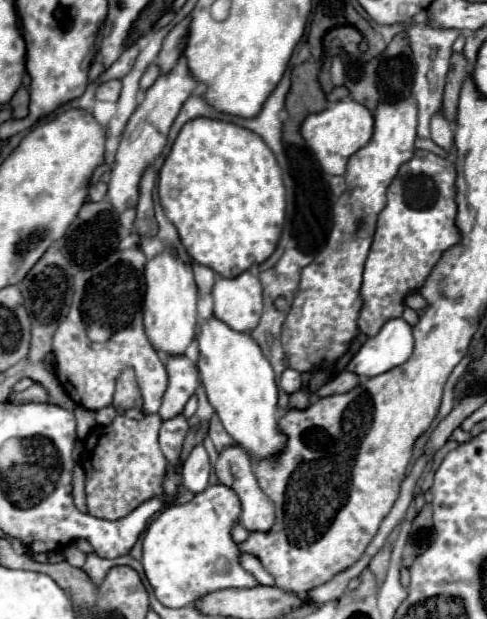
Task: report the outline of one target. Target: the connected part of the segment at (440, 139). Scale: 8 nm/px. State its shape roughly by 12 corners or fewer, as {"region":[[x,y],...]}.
{"region":[[439,110],[431,120],[431,140],[443,150],[453,146],[453,130]]}

